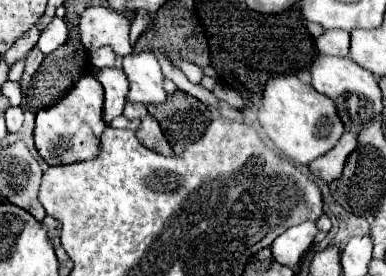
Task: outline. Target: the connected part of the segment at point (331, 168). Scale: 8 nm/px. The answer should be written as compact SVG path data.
M344 132L342 138L338 140L338 144L324 156L316 158L310 164L310 172L318 178L322 178L324 182L332 182L336 178L340 178L344 162L348 158L348 154L358 146L358 136L354 132Z

